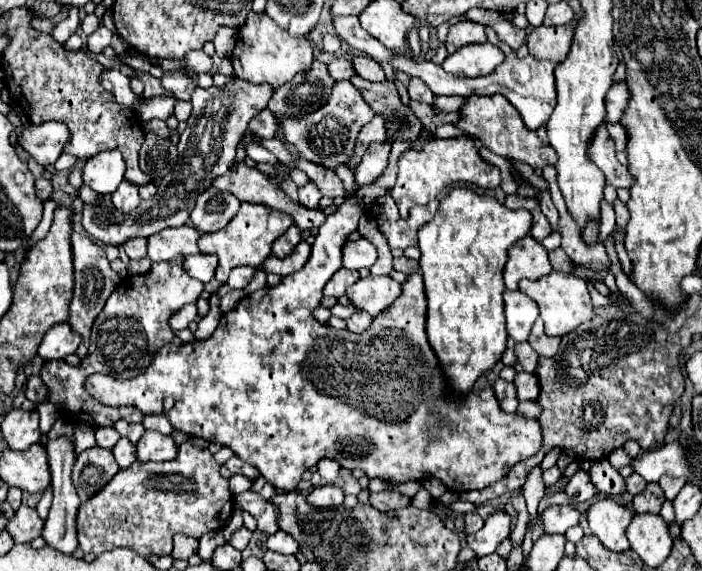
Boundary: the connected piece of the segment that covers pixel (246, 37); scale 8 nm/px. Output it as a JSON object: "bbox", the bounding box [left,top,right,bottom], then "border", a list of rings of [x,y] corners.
{"bbox":[231,11,313,88],"border":[[[250,11],[245,24],[239,28],[239,38],[231,58],[241,64],[239,70],[235,70],[235,76],[253,84],[267,82],[273,88],[279,88],[289,82],[297,72],[305,72],[305,68],[311,68],[313,48],[307,38],[295,38],[289,32],[283,32],[283,28],[267,18],[265,12]]]}

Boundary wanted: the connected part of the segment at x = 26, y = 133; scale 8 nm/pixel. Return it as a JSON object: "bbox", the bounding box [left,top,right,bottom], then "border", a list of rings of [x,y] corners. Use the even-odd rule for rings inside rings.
{"bbox":[19,122,69,166],"border":[[[27,122],[19,136],[19,144],[23,146],[23,150],[43,166],[55,164],[67,140],[69,128],[63,122],[43,122],[43,124]]]}

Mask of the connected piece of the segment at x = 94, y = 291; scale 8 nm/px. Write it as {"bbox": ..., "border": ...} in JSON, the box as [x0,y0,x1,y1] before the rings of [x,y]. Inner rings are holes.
{"bbox":[69,232,121,360],"border":[[[73,232],[71,234],[71,248],[73,248],[73,266],[75,266],[75,294],[73,294],[73,300],[69,304],[69,324],[71,324],[71,328],[75,328],[75,332],[79,332],[83,336],[83,342],[75,352],[83,360],[83,356],[87,356],[89,332],[91,332],[93,320],[103,310],[107,298],[115,290],[115,286],[121,282],[121,278],[109,268],[109,262],[107,262],[103,248],[95,240],[91,240],[91,236]]]}

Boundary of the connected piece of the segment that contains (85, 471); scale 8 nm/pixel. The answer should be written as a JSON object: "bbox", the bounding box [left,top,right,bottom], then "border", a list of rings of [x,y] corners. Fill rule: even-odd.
{"bbox":[73,446,119,502],"border":[[[99,446],[83,450],[73,464],[73,486],[81,502],[97,494],[117,472],[119,466],[115,464],[111,450]]]}

